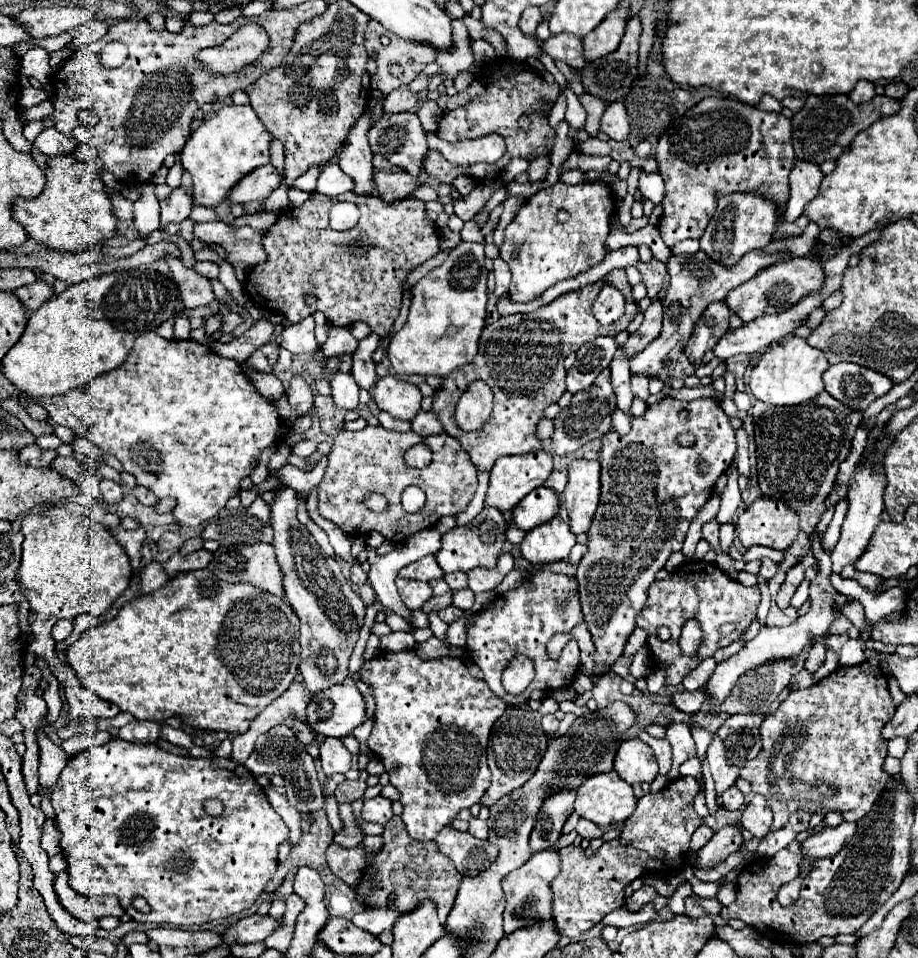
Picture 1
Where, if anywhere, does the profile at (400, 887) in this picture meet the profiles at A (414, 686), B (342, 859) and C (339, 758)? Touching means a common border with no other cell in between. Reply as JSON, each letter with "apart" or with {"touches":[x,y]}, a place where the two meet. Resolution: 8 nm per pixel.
{"A":{"touches":[409,834]},"B":{"touches":[370,862]},"C":"apart"}

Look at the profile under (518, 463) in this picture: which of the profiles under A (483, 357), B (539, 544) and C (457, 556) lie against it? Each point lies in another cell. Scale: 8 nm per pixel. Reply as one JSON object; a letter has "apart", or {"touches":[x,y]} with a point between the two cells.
{"A":{"touches":[514,455]},"B":"apart","C":{"touches":[494,507]}}

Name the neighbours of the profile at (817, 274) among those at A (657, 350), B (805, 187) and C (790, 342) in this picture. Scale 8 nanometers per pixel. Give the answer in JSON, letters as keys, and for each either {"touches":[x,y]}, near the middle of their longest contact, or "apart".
{"A":{"touches":[754,274]},"B":"apart","C":"apart"}

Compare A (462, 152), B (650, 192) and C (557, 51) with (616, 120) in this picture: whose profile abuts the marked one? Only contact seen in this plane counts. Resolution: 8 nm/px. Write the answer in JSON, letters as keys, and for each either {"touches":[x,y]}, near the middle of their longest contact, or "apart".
{"A":"apart","B":"apart","C":"apart"}

